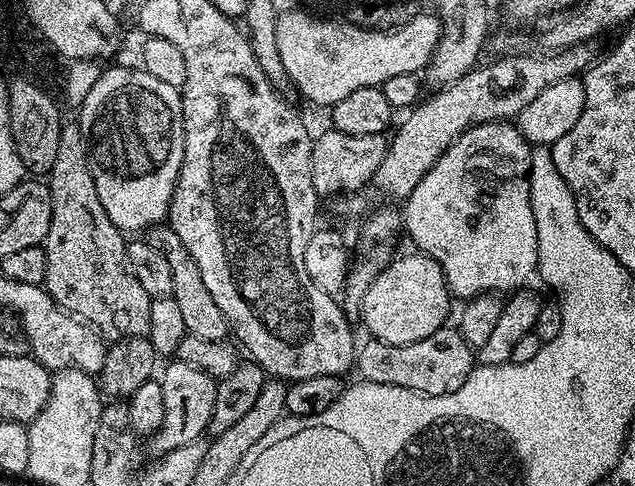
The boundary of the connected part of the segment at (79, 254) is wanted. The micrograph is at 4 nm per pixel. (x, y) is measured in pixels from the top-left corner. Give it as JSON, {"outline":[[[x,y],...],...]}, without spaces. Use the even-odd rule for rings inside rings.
{"outline":[[[64,130],[60,134],[60,146],[56,149],[58,157],[52,162],[48,173],[51,192],[52,220],[44,241],[47,256],[47,272],[44,281],[46,293],[72,316],[93,326],[103,337],[111,341],[127,336],[146,336],[149,330],[149,308],[152,297],[147,294],[130,271],[127,264],[127,241],[122,229],[118,228],[104,214],[100,194],[96,194],[96,182],[92,178],[90,157],[81,131]]]}

